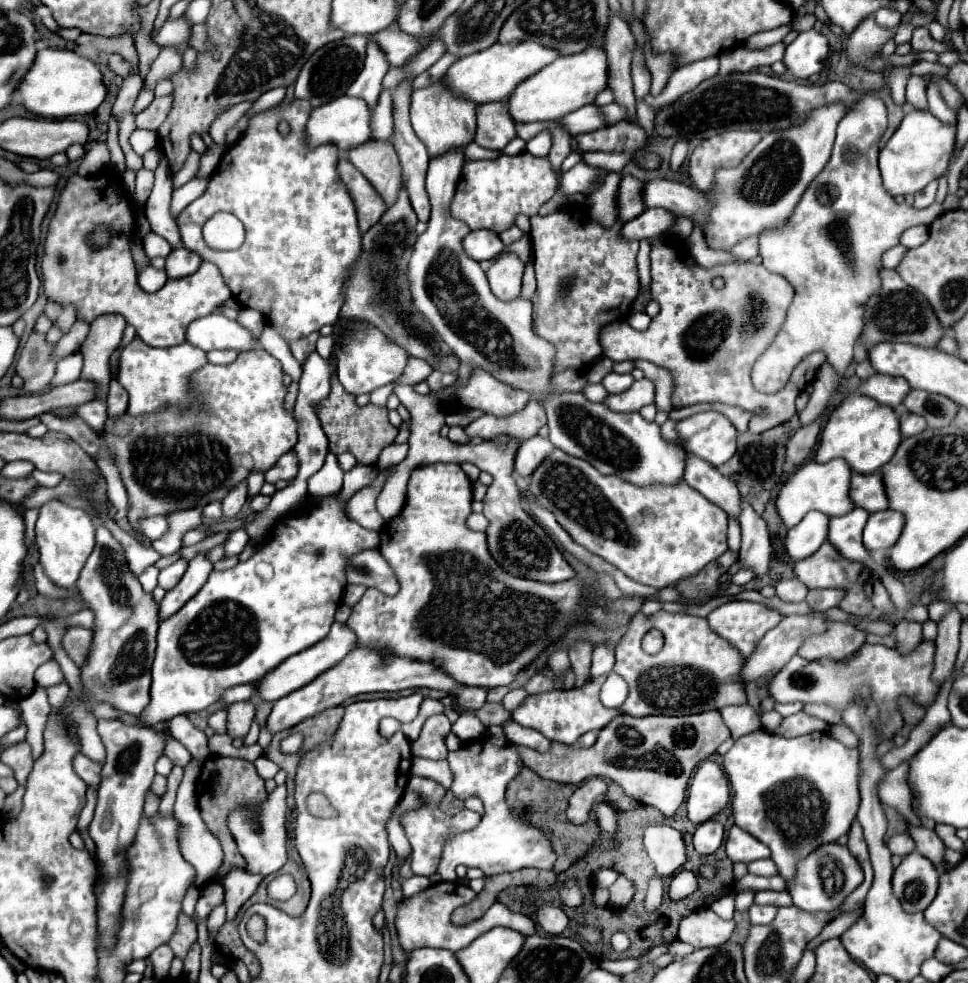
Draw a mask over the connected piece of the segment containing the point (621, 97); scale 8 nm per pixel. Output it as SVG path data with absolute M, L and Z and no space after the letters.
M612 13L612 25L608 27L608 41L604 45L608 55L608 87L614 93L614 101L626 107L626 119L636 123L636 97L632 93L630 63L634 51L634 35L630 25Z

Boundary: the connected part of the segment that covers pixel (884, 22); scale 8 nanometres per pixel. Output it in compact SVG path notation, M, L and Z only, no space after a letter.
M880 9L874 13L874 19L880 27L896 27L900 23L900 13L896 9Z

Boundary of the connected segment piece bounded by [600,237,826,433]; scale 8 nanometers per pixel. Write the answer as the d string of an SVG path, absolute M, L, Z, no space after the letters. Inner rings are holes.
M674 237L656 239L652 243L650 259L652 259L650 291L652 291L654 301L660 303L660 313L652 319L652 323L646 331L636 331L626 321L620 321L620 319L614 323L608 323L606 329L602 329L602 333L600 333L604 357L614 362L646 359L650 363L656 363L658 367L668 369L674 379L674 391L672 391L674 409L696 405L696 403L724 403L724 405L740 407L744 411L756 411L758 407L762 407L762 409L766 409L766 415L752 417L752 421L750 421L752 433L764 433L764 431L788 421L796 413L796 407L794 407L796 397L814 379L814 373L826 361L826 355L818 351L818 353L810 353L808 357L804 357L794 367L788 383L776 393L756 391L752 385L752 379L750 379L750 371L752 371L756 359L776 339L776 335L780 333L780 329L786 321L786 311L794 297L792 285L782 275L770 273L764 265L756 265L756 263L728 263L728 265L716 265L710 269L706 269L698 263L688 265L684 247ZM716 275L722 275L726 279L724 289L712 287L712 277L716 277Z

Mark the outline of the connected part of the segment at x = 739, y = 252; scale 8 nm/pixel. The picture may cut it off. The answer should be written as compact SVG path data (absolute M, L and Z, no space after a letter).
M748 237L748 239L742 239L740 243L732 245L730 249L726 249L730 255L734 255L736 259L740 261L750 261L756 257L756 247L758 247L758 237Z

